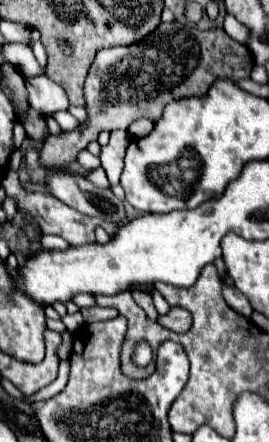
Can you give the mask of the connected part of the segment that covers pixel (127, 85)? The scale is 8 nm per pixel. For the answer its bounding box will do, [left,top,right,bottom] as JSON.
[41,22,253,168]

